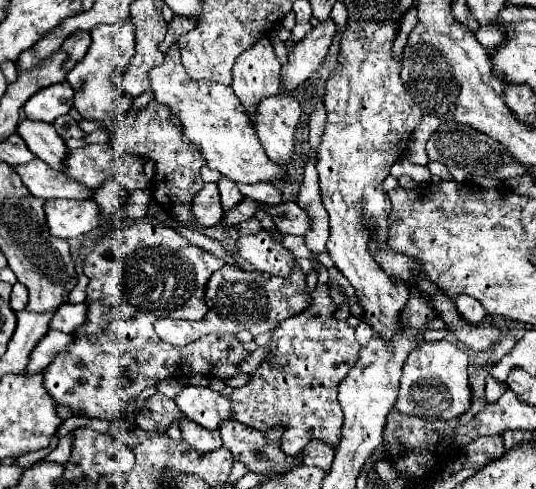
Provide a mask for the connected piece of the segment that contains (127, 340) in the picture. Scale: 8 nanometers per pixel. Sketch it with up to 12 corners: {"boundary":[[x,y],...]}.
{"boundary":[[146,219],[84,262],[88,320],[44,368],[88,420],[166,378],[232,378],[236,336],[160,342],[203,322],[226,262]]}

